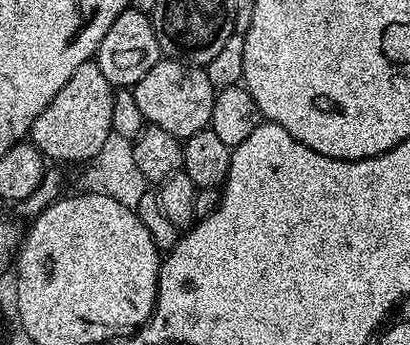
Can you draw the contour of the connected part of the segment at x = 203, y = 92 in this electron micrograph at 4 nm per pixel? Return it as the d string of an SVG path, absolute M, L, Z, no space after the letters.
M160 59L144 79L132 86L132 92L136 107L140 107L140 115L144 115L147 123L168 131L168 135L185 139L210 124L216 90L212 83L208 83L205 68L184 61Z

